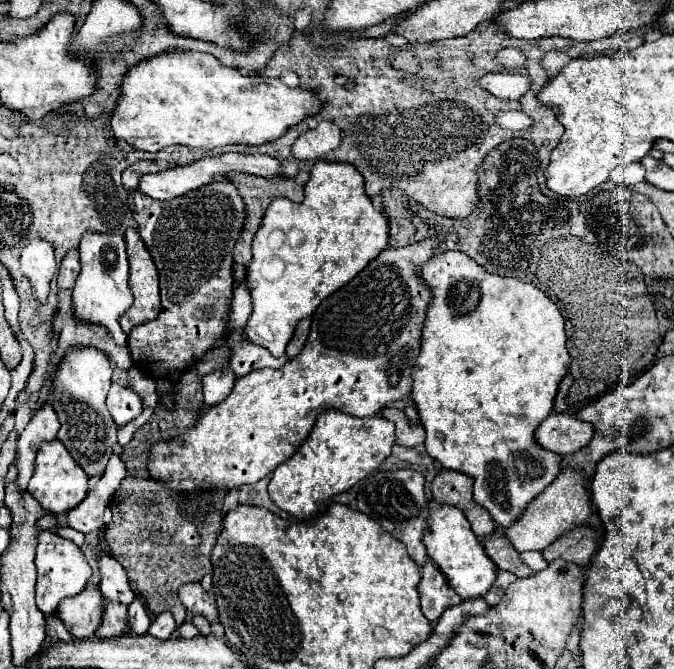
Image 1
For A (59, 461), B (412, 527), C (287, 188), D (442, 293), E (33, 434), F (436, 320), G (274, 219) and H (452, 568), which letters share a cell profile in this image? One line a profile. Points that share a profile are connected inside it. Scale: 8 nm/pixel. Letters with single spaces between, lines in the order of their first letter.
A
B
C
D F
E
G
H

